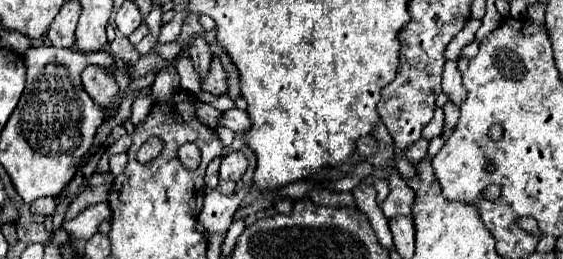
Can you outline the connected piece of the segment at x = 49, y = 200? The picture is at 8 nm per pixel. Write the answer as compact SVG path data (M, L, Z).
M40 197L34 203L30 203L30 211L32 213L42 213L42 215L52 215L56 209L56 201L54 197Z

